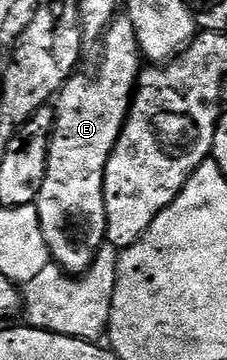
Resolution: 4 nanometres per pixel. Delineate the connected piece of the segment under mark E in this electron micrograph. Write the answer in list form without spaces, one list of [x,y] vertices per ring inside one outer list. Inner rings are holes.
[[[128,16],[114,18],[99,43],[99,49],[101,49],[101,63],[90,74],[78,72],[68,78],[60,94],[56,95],[57,119],[49,141],[47,176],[43,180],[43,188],[35,203],[47,240],[50,259],[61,266],[64,273],[74,276],[84,274],[91,268],[96,254],[106,243],[107,208],[103,192],[105,169],[107,160],[119,140],[123,124],[129,119],[129,107],[133,104],[137,80],[143,69],[143,55],[139,48],[139,40],[135,36],[135,24],[131,24]]]

